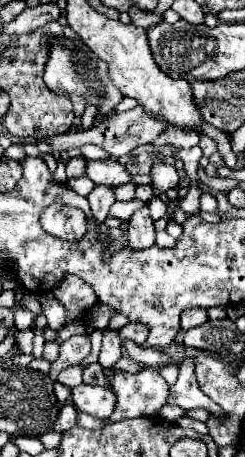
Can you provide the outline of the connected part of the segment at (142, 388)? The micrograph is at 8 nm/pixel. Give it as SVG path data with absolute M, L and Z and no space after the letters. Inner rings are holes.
M145 367L137 375L117 371L109 377L109 385L111 385L113 393L117 395L117 407L115 407L113 415L109 417L111 423L127 419L127 417L159 417L161 407L167 405L167 399L169 399L169 385L159 375L159 371L153 367Z

